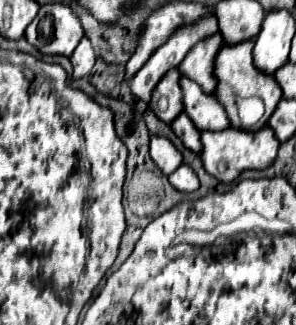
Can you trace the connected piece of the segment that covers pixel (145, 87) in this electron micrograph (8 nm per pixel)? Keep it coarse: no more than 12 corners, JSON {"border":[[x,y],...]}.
{"border":[[200,20],[180,28],[130,80],[132,92],[150,104],[156,84],[178,68],[190,48],[218,32]]}

